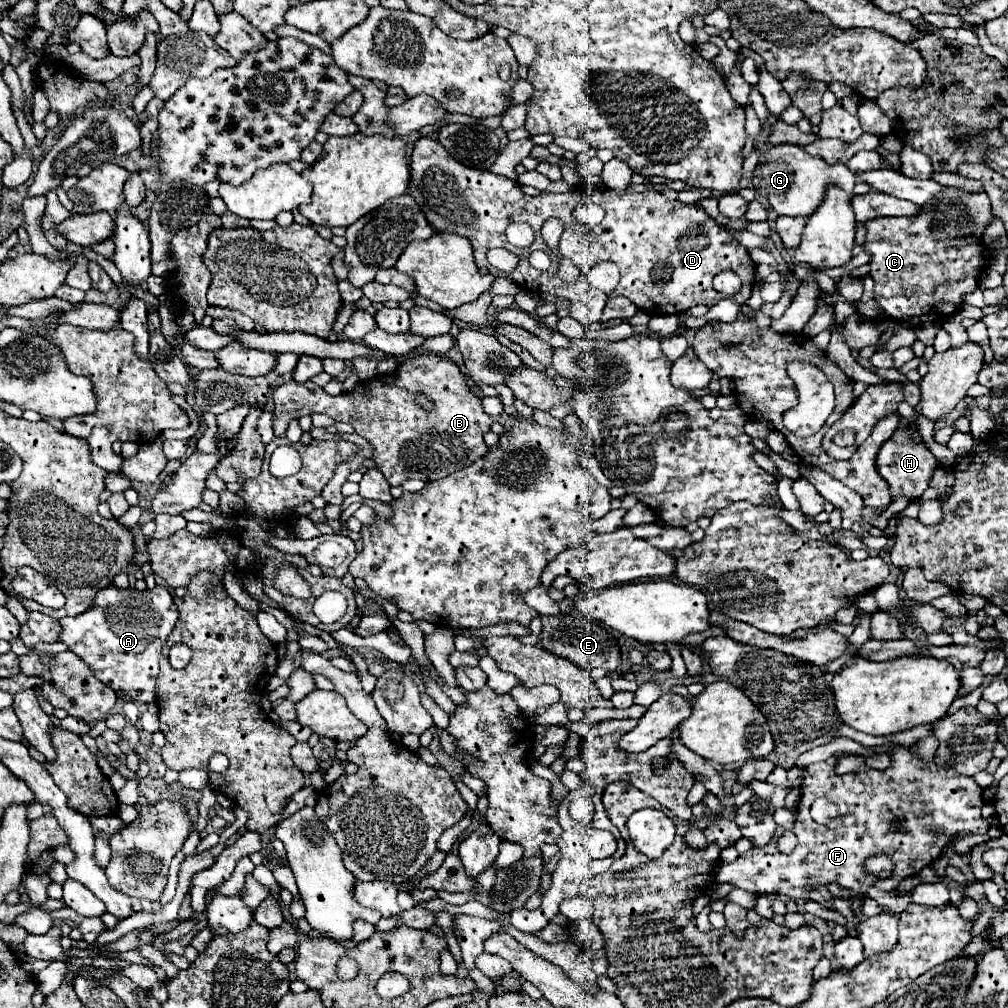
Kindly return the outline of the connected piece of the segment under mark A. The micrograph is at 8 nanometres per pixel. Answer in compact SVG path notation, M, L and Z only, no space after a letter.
M115 584L101 588L95 596L93 606L73 618L61 618L59 642L63 642L73 654L77 654L93 672L93 676L109 686L111 690L123 690L127 696L139 702L155 702L155 680L159 674L159 652L163 648L163 640L171 634L175 622L179 618L179 610L173 602L171 592L165 586L155 586L153 590L135 590L135 588L117 588Z

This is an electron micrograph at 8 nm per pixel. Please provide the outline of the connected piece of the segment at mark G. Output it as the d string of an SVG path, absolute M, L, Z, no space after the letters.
M777 144L759 156L759 164L753 170L753 188L769 200L777 214L787 216L811 216L823 202L823 194L829 182L835 182L849 196L853 196L855 176L845 164L827 164L821 156L811 156L797 144Z

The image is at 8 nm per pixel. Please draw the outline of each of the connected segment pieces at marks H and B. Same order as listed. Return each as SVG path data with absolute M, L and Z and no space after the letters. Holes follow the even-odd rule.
M901 418L892 437L880 448L876 458L876 467L881 478L889 484L893 498L919 500L921 494L927 490L933 472L939 468L939 462L923 442L913 442L911 428L907 428L907 420Z
M419 352L403 360L395 372L379 376L381 378L359 380L353 390L339 396L329 396L311 380L305 384L295 380L281 384L273 392L275 436L285 436L291 420L311 414L327 414L337 422L349 422L355 434L373 446L371 460L391 486L401 486L401 482L409 478L423 482L441 480L487 454L483 434L491 430L495 420L483 412L481 398L469 390L467 378L451 358ZM419 394L425 394L433 402L433 410L425 410L415 402Z

